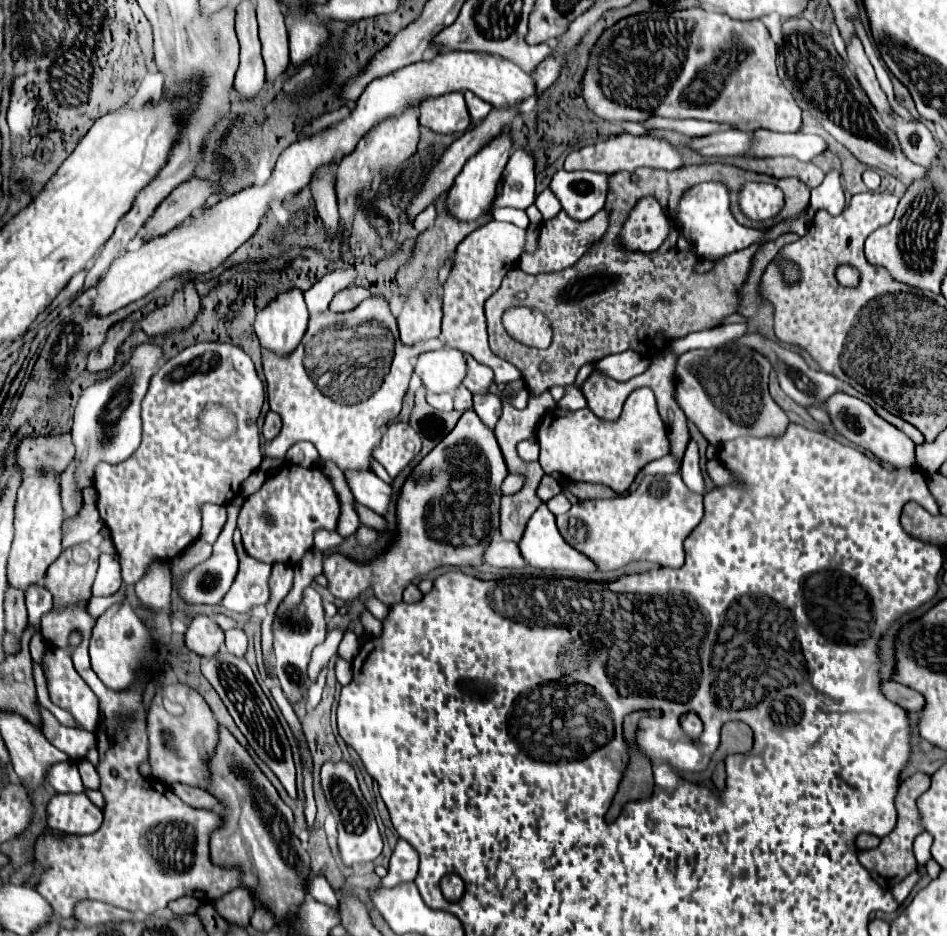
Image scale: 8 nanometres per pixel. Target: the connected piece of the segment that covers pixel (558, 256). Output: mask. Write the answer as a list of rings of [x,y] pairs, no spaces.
[[[560,211],[554,219],[540,225],[540,249],[534,255],[528,255],[528,253],[522,255],[518,265],[520,265],[522,271],[526,271],[530,275],[562,271],[566,267],[572,267],[588,251],[588,247],[604,235],[606,227],[608,227],[608,213],[606,211],[598,211],[588,221],[570,219],[564,211]]]

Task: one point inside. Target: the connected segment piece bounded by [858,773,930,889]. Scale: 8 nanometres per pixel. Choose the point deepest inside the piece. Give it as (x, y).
(893, 859)

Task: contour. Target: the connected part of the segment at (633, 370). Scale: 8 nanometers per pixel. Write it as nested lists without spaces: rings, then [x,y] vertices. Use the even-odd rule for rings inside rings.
[[[624,351],[624,353],[610,355],[610,357],[604,357],[598,363],[594,363],[594,371],[600,371],[606,377],[616,379],[616,381],[628,381],[628,379],[640,375],[640,371],[646,371],[648,365],[650,365],[650,359],[640,357],[632,351]]]

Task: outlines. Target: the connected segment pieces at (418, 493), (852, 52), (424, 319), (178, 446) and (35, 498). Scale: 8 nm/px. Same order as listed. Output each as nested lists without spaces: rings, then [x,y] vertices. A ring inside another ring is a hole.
[[[468,409],[456,427],[404,481],[396,501],[396,535],[390,547],[364,563],[340,553],[324,557],[322,573],[328,579],[328,591],[346,602],[338,613],[346,614],[347,604],[358,599],[366,589],[372,589],[372,593],[390,607],[402,601],[402,589],[412,583],[416,575],[426,575],[440,565],[480,565],[484,547],[490,543],[492,525],[498,523],[500,485],[506,475],[508,469],[494,431],[476,417],[474,409]]]
[[[850,39],[846,43],[846,53],[848,53],[848,61],[850,65],[854,67],[854,73],[862,85],[862,89],[866,91],[866,95],[870,97],[872,105],[882,113],[882,117],[890,115],[892,113],[892,107],[888,105],[888,99],[884,95],[884,91],[880,89],[878,85],[878,79],[874,75],[874,69],[872,69],[872,63],[868,61],[868,57],[864,55],[864,49],[862,49],[862,43],[860,39]]]
[[[438,203],[436,205],[436,221],[430,229],[422,231],[416,239],[416,247],[412,249],[412,257],[406,261],[406,265],[402,269],[398,269],[396,273],[396,283],[398,289],[402,291],[402,295],[406,297],[404,307],[398,315],[398,329],[400,329],[400,337],[406,345],[412,345],[420,339],[432,339],[440,335],[440,321],[442,321],[442,303],[438,297],[438,287],[440,287],[440,271],[446,265],[446,259],[450,257],[450,253],[456,249],[456,245],[466,239],[472,231],[476,231],[478,227],[486,225],[492,219],[490,211],[480,217],[476,223],[468,223],[468,221],[460,221],[454,219],[448,209],[446,203]],[[422,245],[428,245],[428,249],[424,251]]]
[[[194,343],[190,347],[186,347],[180,355],[168,359],[160,369],[158,373],[150,379],[150,387],[148,387],[148,393],[146,397],[142,399],[142,443],[140,447],[126,459],[122,461],[120,465],[108,465],[108,463],[102,463],[102,465],[96,465],[96,473],[94,473],[94,489],[98,493],[98,499],[96,499],[96,505],[98,505],[98,511],[100,511],[100,517],[102,521],[106,523],[106,527],[110,529],[112,533],[112,541],[114,541],[114,547],[116,547],[116,553],[118,553],[118,559],[120,559],[120,567],[122,567],[122,581],[126,585],[134,585],[148,569],[148,565],[152,561],[166,561],[166,559],[174,559],[176,555],[180,555],[190,543],[194,543],[200,535],[200,525],[202,525],[202,513],[200,513],[200,507],[204,503],[230,503],[230,499],[234,499],[238,493],[240,493],[240,485],[242,481],[260,467],[262,463],[262,451],[260,451],[260,431],[256,427],[256,419],[260,415],[260,409],[262,409],[262,403],[264,403],[264,385],[262,381],[258,379],[256,375],[256,369],[254,369],[254,363],[252,359],[236,345],[232,343]],[[220,399],[226,399],[226,407],[232,407],[232,413],[236,415],[236,421],[238,421],[238,427],[234,431],[232,437],[224,439],[224,441],[218,441],[218,439],[212,439],[210,435],[206,435],[202,429],[200,429],[200,423],[198,423],[198,415],[204,411],[204,407],[208,403],[222,403]]]
[[[40,473],[24,477],[18,489],[16,517],[14,517],[14,541],[8,559],[8,583],[16,589],[26,589],[32,583],[42,583],[50,563],[62,553],[62,521],[64,511],[60,503],[60,485],[54,473]]]

